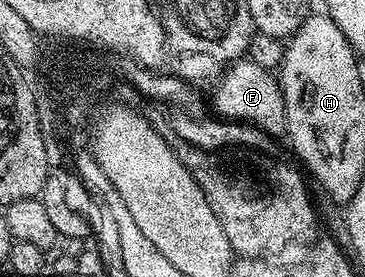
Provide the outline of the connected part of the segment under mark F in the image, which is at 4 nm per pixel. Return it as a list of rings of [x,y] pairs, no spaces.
[[[242,57],[231,63],[213,85],[215,88],[211,91],[211,99],[209,95],[209,107],[214,114],[224,119],[235,119],[238,123],[252,123],[273,137],[286,136],[285,97],[278,78],[272,72],[261,69],[261,65],[252,59]]]

